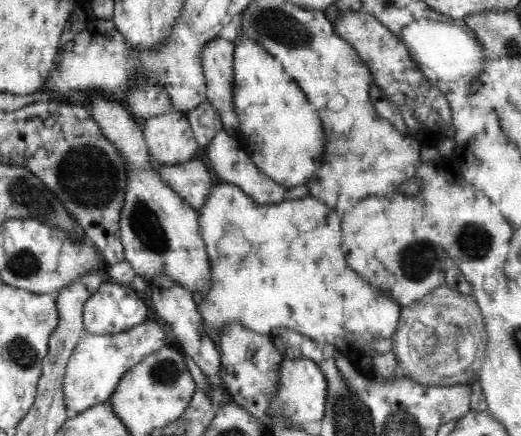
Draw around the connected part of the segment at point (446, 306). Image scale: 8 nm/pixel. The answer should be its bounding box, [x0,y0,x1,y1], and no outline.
[393,284,488,386]

